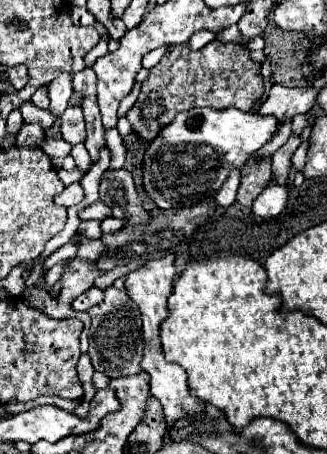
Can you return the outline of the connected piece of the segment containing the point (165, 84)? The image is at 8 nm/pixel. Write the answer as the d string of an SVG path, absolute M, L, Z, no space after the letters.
M217 40L211 41L199 51L191 51L187 45L171 45L161 61L149 71L149 77L141 85L137 103L127 113L127 119L139 137L153 141L155 119L161 127L165 127L177 113L193 107L237 107L241 111L253 111L255 101L263 97L263 77L259 63L251 61L250 50L245 49L243 43L222 43Z

